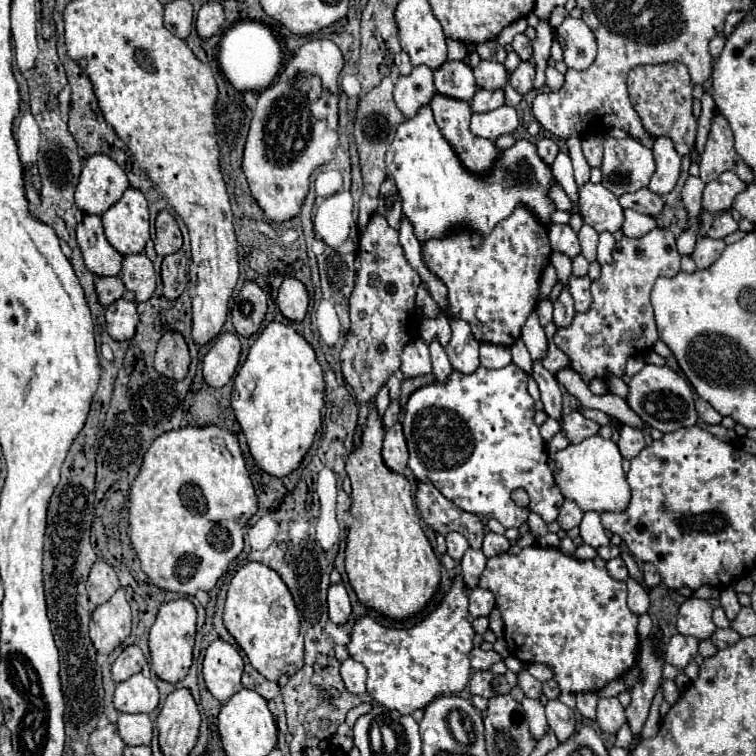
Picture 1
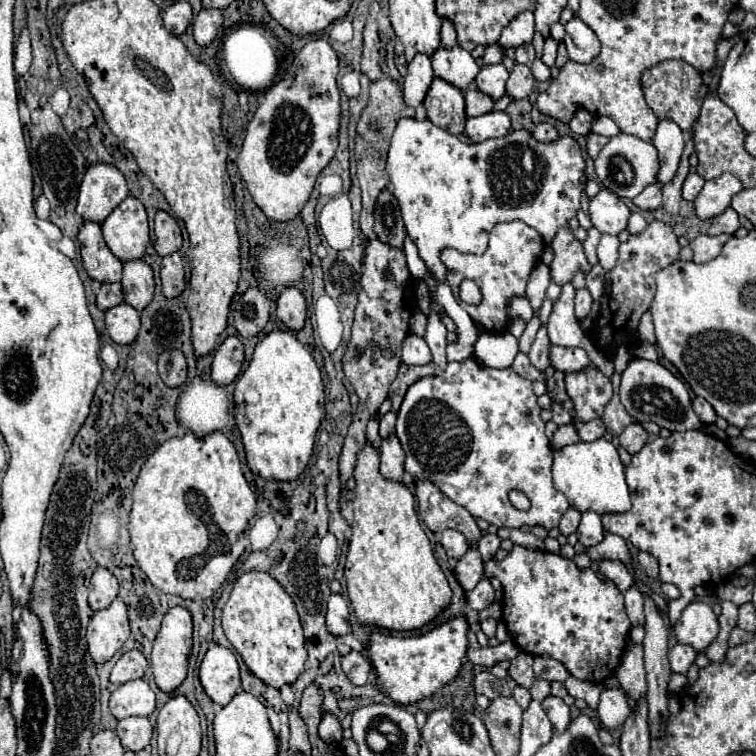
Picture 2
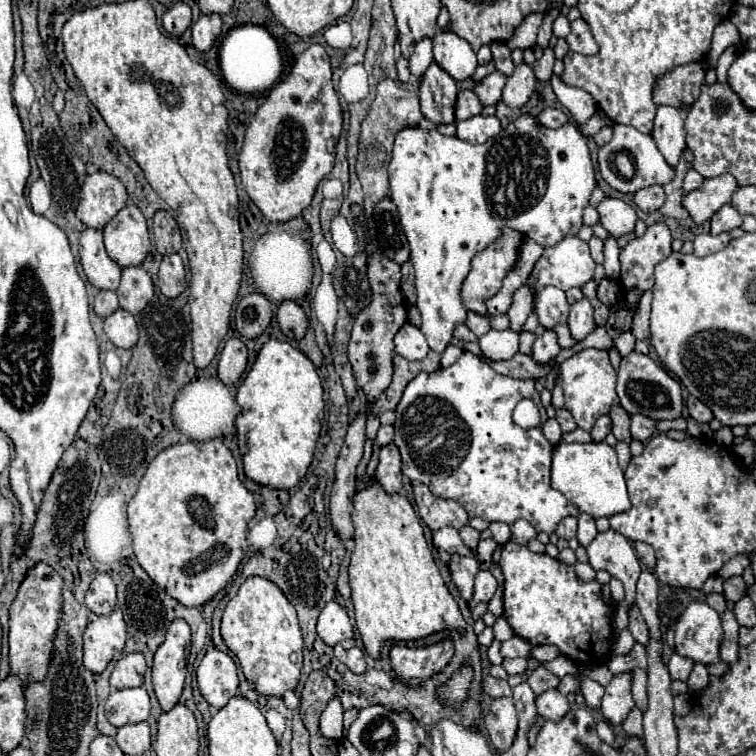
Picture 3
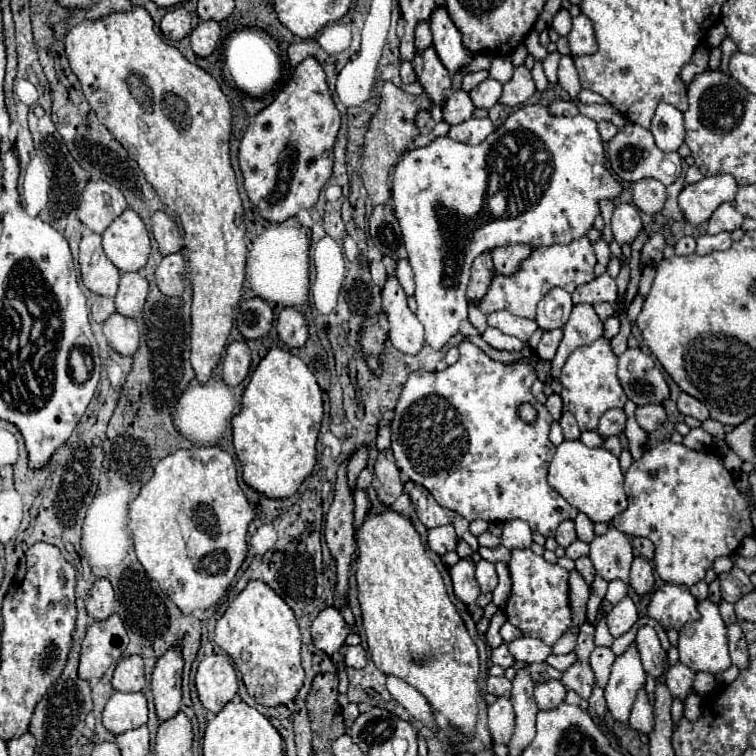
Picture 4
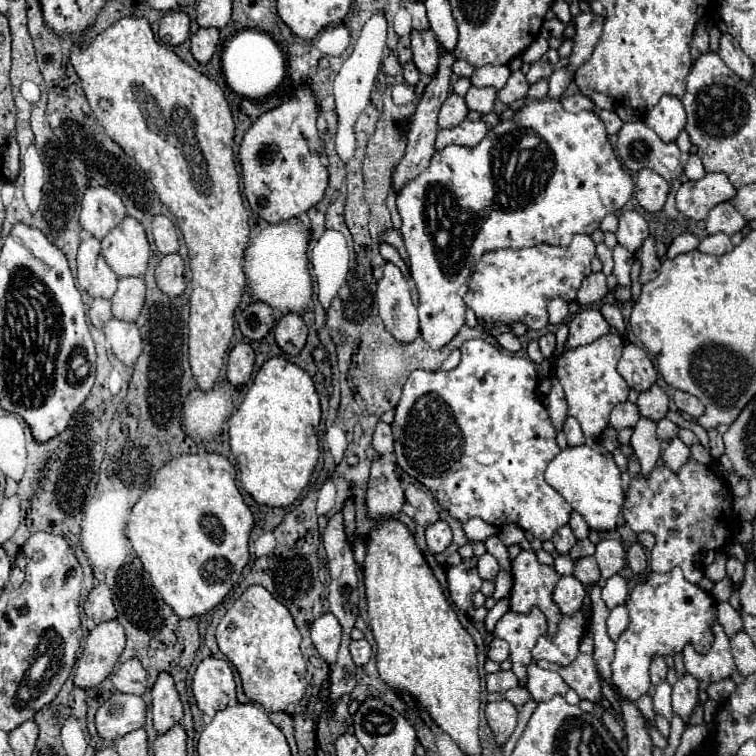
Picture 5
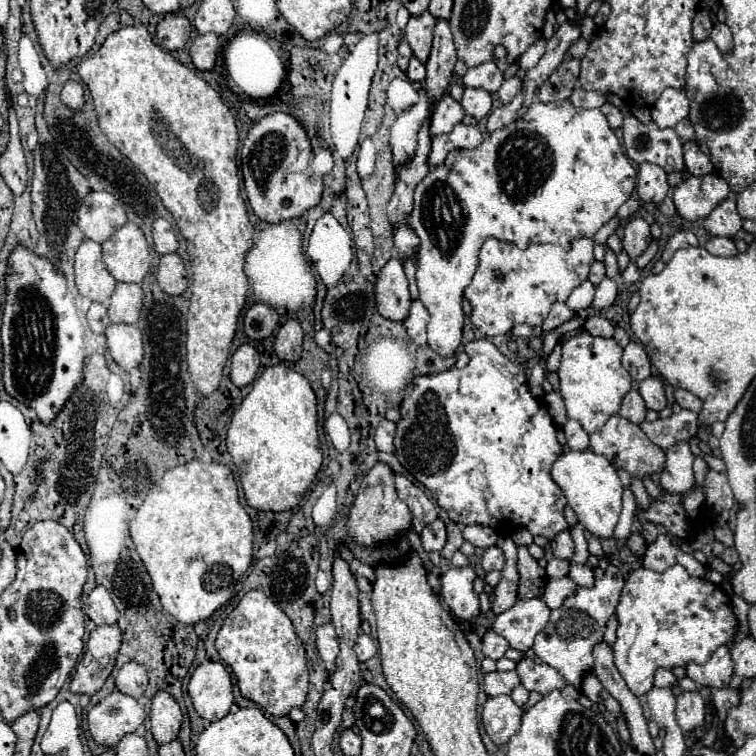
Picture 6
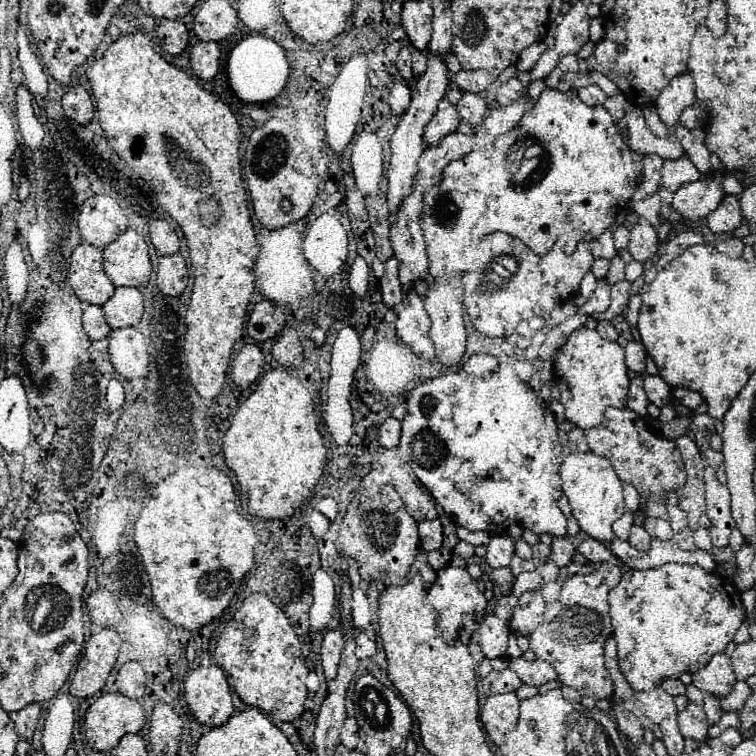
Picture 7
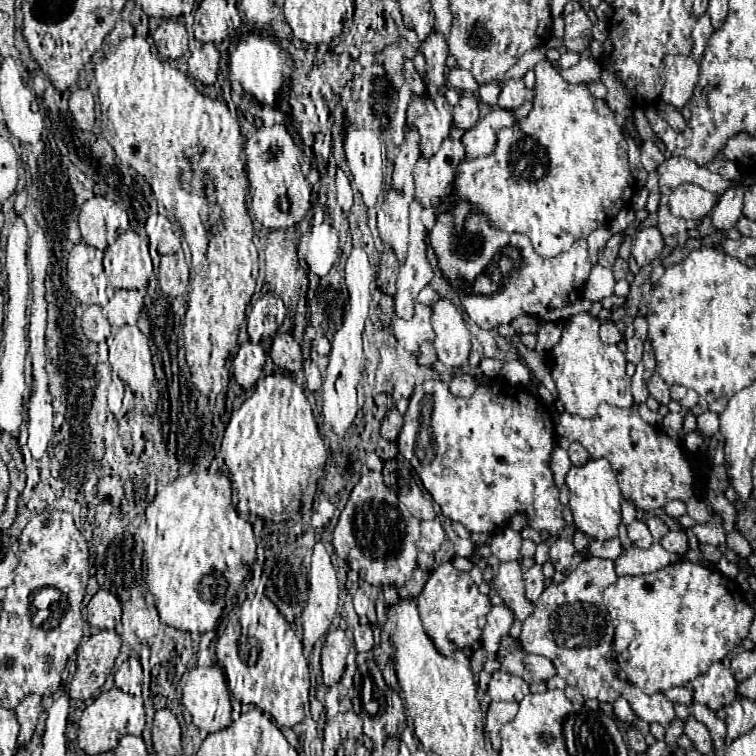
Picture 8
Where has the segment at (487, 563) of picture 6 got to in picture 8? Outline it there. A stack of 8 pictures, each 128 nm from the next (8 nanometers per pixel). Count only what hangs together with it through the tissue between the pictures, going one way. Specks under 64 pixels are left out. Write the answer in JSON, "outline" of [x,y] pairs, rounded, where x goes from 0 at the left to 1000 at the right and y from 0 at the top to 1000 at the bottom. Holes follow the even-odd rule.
{"outline":[[[669,698],[669,701],[656,705],[648,717],[651,733],[661,743],[688,741],[688,722],[690,722],[690,709],[688,709],[688,704],[683,704],[677,698]]]}

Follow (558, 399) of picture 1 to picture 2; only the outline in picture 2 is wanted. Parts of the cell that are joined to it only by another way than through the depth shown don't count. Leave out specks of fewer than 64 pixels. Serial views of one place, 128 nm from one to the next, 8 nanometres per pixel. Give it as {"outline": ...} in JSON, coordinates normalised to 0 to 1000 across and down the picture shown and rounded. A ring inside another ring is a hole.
{"outline":[[[720,431],[712,437],[709,450],[698,466],[698,474],[712,489],[722,489],[728,484],[728,447],[725,447]],[[730,534],[730,548],[733,548],[733,558],[738,561],[738,563],[746,563],[746,561],[754,561],[757,558],[757,550],[754,550],[754,545],[749,545],[741,534]]]}

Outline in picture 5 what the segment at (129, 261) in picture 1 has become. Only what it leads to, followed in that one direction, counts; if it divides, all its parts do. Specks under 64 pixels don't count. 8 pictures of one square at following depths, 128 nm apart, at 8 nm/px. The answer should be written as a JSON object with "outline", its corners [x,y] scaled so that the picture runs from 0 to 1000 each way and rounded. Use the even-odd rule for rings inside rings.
{"outline":[[[159,368],[156,384],[148,392],[148,418],[167,426],[180,426],[190,405],[190,370],[188,368]]]}

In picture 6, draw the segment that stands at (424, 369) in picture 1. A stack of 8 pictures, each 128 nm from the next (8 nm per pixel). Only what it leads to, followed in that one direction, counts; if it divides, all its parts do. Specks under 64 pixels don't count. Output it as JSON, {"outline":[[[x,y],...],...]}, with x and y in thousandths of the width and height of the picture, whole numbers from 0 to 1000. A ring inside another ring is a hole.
{"outline":[[[519,341],[497,368],[497,405],[513,423],[532,426],[542,407],[540,370],[526,341]],[[529,378],[529,381],[526,381]]]}

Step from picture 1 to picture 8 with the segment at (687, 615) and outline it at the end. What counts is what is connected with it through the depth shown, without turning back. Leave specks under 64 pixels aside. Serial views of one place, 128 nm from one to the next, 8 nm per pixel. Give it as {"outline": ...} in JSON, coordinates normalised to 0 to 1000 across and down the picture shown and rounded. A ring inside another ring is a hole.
{"outline":[[[944,876],[934,892],[915,902],[915,907],[918,926],[937,934],[939,939],[952,939],[976,923],[971,892],[958,876]]]}

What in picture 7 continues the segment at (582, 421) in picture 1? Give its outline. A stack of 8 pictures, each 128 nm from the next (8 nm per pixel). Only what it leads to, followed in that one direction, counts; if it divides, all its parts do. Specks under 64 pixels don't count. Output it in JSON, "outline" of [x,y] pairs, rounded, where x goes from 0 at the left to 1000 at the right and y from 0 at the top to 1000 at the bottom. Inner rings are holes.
{"outline":[[[844,495],[841,500],[833,503],[833,511],[831,511],[831,532],[828,537],[833,542],[839,542],[844,550],[854,550],[857,548],[857,526],[854,526],[854,519],[849,513],[849,495]]]}

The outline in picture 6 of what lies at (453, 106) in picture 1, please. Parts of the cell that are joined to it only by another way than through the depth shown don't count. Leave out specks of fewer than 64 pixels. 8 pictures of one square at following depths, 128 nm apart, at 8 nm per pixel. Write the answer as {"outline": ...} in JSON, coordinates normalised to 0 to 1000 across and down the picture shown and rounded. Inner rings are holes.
{"outline":[[[563,13],[556,21],[542,21],[534,48],[553,74],[556,82],[563,82],[569,74],[569,61],[571,61],[571,37],[577,32],[577,24]]]}

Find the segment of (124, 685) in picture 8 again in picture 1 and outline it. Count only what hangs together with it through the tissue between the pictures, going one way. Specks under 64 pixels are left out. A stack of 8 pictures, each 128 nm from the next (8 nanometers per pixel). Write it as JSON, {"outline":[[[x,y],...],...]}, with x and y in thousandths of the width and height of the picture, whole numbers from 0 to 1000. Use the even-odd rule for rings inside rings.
{"outline":[[[167,854],[164,862],[148,878],[148,899],[161,902],[161,899],[172,897],[175,892],[188,889],[188,884],[193,878],[196,878],[193,868],[188,865],[188,860],[183,854]]]}

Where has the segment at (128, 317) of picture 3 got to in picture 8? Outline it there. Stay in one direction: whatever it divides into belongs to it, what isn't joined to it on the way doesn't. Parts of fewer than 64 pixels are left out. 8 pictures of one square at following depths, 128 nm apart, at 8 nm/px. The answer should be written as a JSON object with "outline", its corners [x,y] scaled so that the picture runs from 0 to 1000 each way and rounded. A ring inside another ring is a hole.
{"outline":[[[161,431],[148,455],[143,450],[143,463],[148,492],[153,492],[180,524],[188,524],[196,548],[204,548],[209,537],[209,516],[204,508],[197,447],[183,437],[183,431]]]}

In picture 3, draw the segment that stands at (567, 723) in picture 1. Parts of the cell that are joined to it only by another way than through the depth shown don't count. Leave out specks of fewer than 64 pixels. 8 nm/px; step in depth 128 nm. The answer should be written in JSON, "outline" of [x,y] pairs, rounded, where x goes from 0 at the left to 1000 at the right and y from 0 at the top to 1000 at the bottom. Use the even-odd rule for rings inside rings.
{"outline":[[[730,910],[730,913],[722,913],[720,918],[714,918],[709,923],[709,934],[712,934],[712,944],[722,952],[733,952],[738,955],[749,942],[751,942],[751,929],[749,929],[749,921]]]}

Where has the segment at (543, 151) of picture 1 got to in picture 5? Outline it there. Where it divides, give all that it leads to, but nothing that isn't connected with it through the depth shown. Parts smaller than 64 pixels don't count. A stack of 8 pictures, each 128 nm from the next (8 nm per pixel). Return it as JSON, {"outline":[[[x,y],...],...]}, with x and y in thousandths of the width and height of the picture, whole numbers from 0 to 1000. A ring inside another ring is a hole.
{"outline":[[[757,124],[757,127],[749,127],[743,130],[743,140],[751,146],[751,148],[767,148],[767,146],[786,146],[786,135],[780,127],[772,127],[772,124]]]}

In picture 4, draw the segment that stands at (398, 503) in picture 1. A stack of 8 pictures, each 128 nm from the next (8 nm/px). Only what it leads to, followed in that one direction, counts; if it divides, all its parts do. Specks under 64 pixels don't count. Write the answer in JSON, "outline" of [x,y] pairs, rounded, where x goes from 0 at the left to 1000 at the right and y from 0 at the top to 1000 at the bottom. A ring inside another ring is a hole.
{"outline":[[[521,675],[487,680],[471,701],[474,794],[487,862],[500,886],[545,905],[603,966],[627,974],[632,952],[634,869],[593,791],[577,746],[563,735],[548,693]],[[561,873],[561,876],[553,876]]]}

